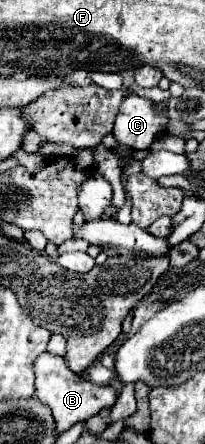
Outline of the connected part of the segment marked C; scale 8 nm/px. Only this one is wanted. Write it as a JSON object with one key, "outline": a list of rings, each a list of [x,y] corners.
{"outline":[[[129,95],[117,113],[113,135],[131,149],[149,149],[151,143],[165,131],[167,113],[157,113],[151,101]]]}

